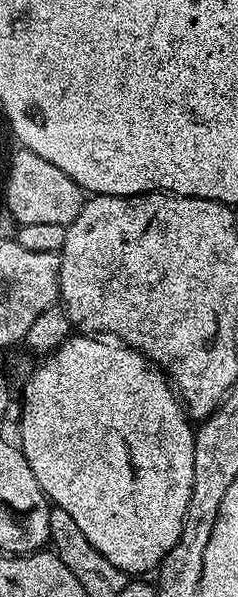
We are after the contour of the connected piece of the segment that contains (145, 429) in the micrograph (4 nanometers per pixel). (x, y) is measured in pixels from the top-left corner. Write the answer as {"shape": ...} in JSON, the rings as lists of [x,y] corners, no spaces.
{"shape":[[[74,333],[71,334],[69,339],[63,341],[55,351],[50,352],[45,357],[39,358],[37,361],[39,363],[31,369],[30,376],[22,383],[22,416],[18,419],[18,435],[22,438],[20,446],[24,457],[28,461],[28,465],[32,465],[32,474],[36,476],[40,489],[45,493],[47,500],[53,506],[65,509],[70,514],[72,521],[76,521],[76,525],[84,533],[84,537],[88,537],[92,549],[96,549],[96,553],[101,553],[102,556],[108,557],[108,561],[112,561],[112,565],[116,565],[116,569],[126,572],[127,576],[130,577],[145,576],[147,574],[145,571],[153,572],[162,563],[162,558],[168,553],[168,549],[172,549],[172,545],[176,545],[176,541],[180,541],[180,529],[184,525],[184,513],[188,513],[188,497],[192,497],[192,477],[194,476],[192,473],[192,457],[194,456],[195,428],[192,426],[190,416],[186,414],[186,408],[182,400],[178,398],[169,378],[163,372],[155,369],[145,355],[134,351],[121,341],[111,341],[106,337],[95,337],[85,333]]]}

